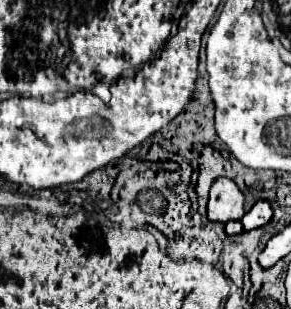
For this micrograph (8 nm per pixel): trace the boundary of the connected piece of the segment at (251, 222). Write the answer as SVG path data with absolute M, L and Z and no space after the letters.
M261 199L257 201L239 221L229 221L225 225L225 231L229 235L237 235L237 233L243 233L243 231L251 231L251 229L257 229L257 227L263 227L265 223L271 221L271 215L273 215L273 209L271 209L271 203Z

